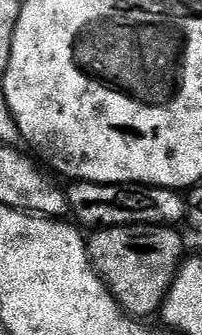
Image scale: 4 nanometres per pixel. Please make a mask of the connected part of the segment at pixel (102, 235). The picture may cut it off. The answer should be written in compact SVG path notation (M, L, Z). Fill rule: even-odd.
M124 224L98 228L88 237L89 261L130 316L149 318L145 316L156 317L160 313L186 255L185 244L177 231L176 227L163 224Z

